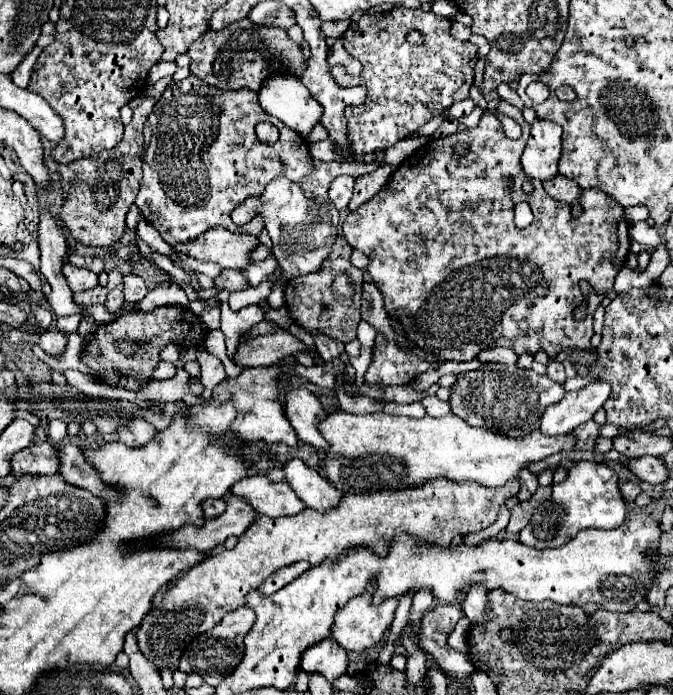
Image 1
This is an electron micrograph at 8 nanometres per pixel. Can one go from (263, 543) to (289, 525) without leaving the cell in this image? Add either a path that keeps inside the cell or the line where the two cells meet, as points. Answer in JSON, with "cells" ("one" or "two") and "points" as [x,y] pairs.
{"cells":"one","points":[[276,537]]}

